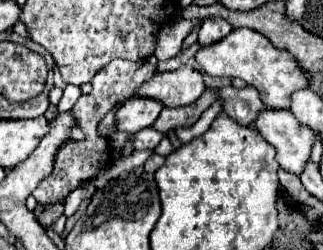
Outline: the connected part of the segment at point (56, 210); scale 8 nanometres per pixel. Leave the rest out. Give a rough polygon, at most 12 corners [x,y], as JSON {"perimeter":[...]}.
{"perimeter":[[62,204],[42,206],[38,222],[48,228],[62,216]]}

